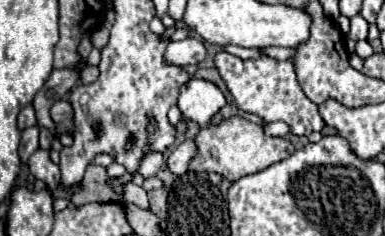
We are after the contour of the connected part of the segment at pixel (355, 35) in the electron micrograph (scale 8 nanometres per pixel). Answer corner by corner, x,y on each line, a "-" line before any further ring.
353,18
349,38
351,40
367,40
367,30
369,30
369,24
365,18

